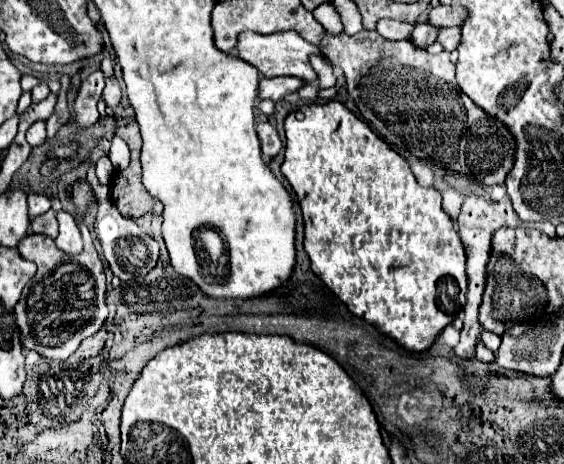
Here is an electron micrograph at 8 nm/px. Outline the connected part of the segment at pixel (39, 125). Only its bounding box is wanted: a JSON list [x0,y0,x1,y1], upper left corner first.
[27,120,45,148]

